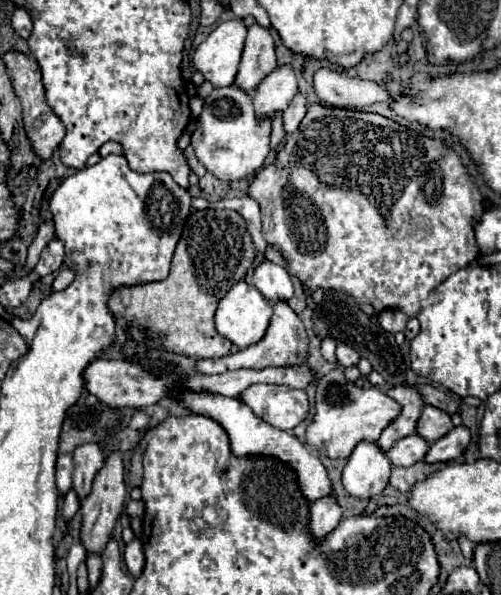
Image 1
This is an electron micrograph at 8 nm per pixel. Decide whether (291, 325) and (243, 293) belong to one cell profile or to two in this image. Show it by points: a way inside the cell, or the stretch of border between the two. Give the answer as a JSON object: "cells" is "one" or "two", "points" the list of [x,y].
{"cells":"two","points":[[237,349],[249,348],[249,346],[254,346],[263,339],[273,317],[273,305]]}

